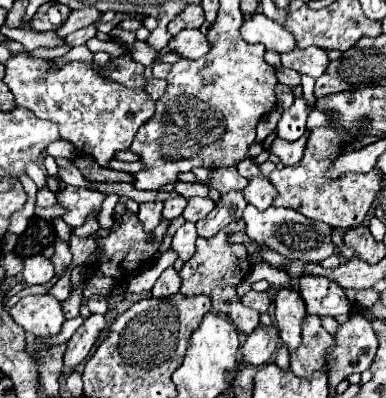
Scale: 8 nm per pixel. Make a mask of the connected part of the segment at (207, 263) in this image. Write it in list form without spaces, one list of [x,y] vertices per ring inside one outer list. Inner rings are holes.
[[[239,219],[225,227],[213,238],[197,238],[197,250],[191,256],[191,260],[187,260],[181,268],[181,294],[183,296],[197,296],[197,294],[205,294],[211,298],[213,310],[225,314],[227,318],[231,318],[231,322],[239,328],[239,332],[243,332],[245,336],[249,336],[257,326],[259,326],[259,312],[253,308],[247,308],[241,304],[241,300],[237,298],[237,284],[249,274],[249,254],[247,248],[243,244],[227,244],[227,235],[230,233],[229,227],[238,227],[238,232],[245,229],[245,222]]]

